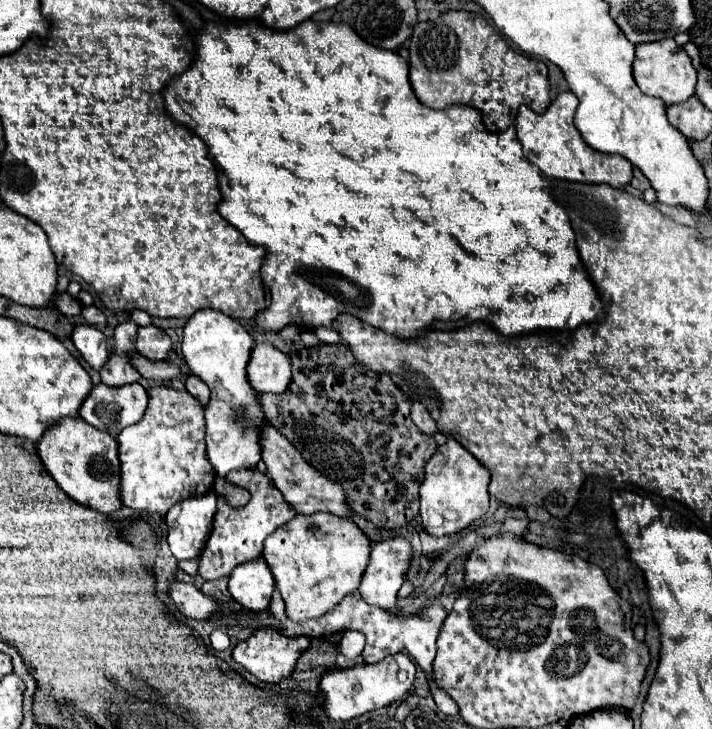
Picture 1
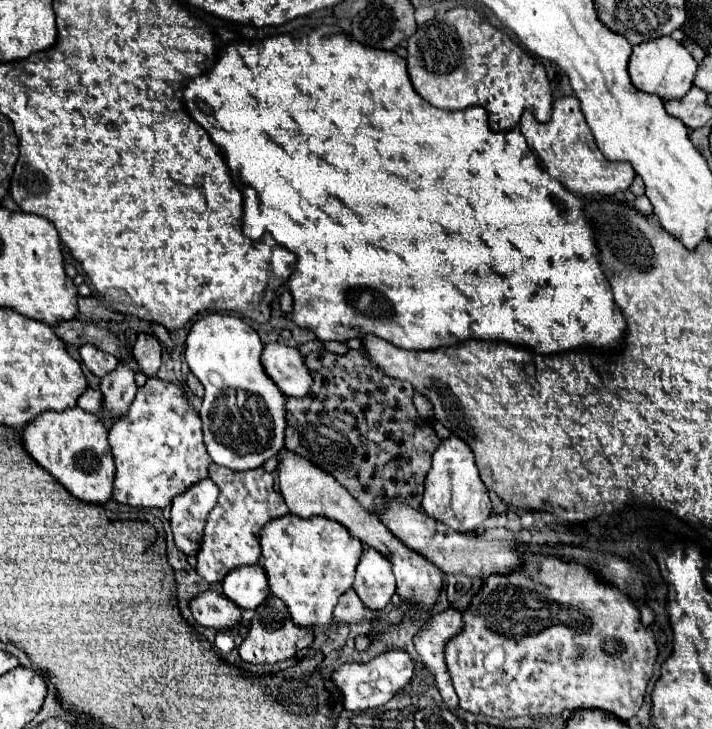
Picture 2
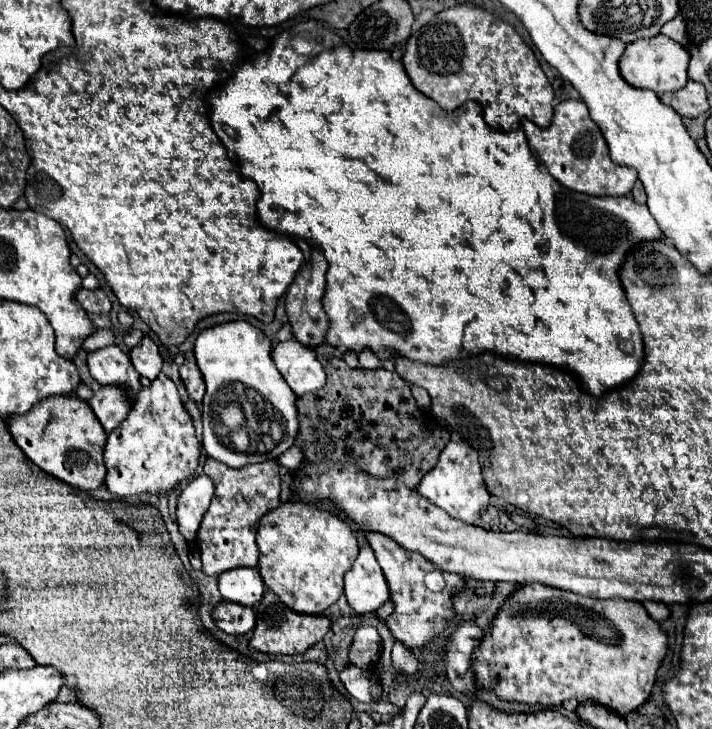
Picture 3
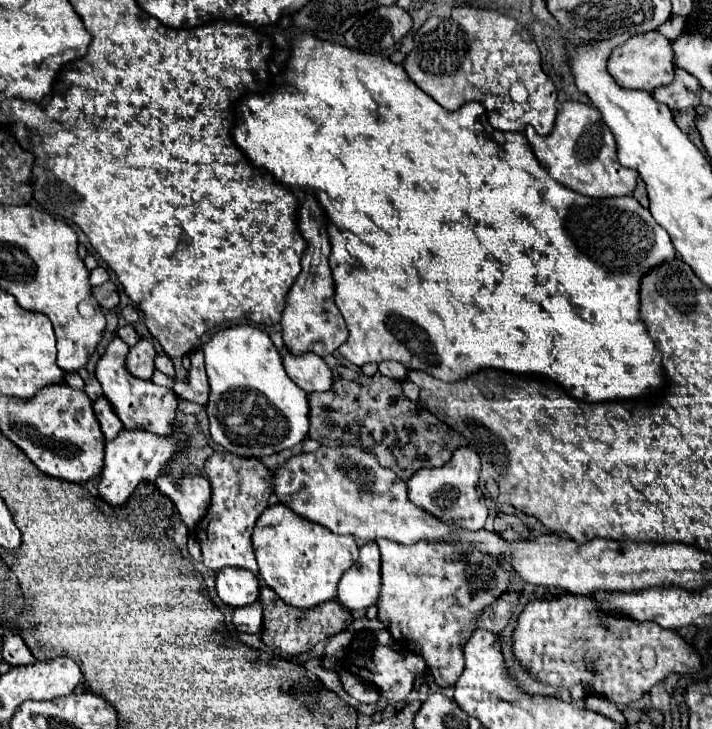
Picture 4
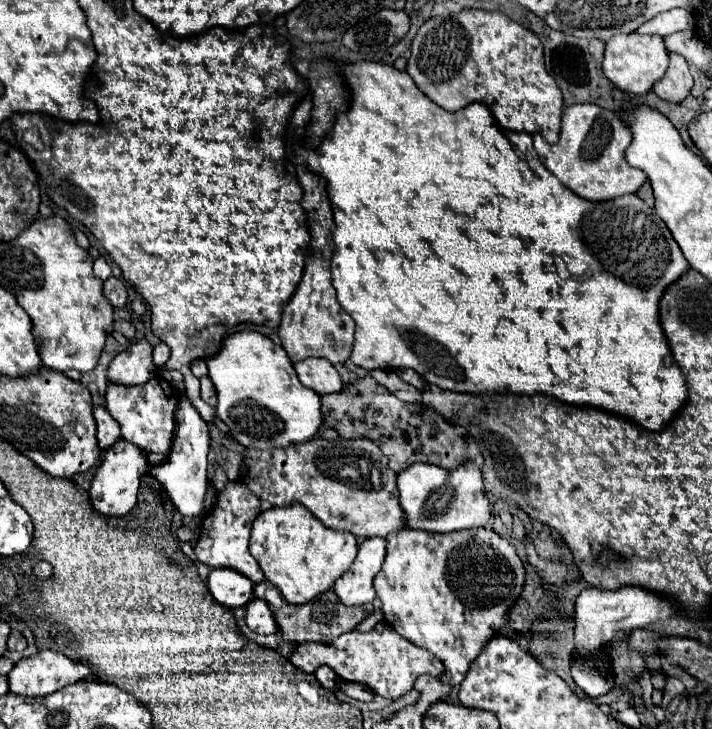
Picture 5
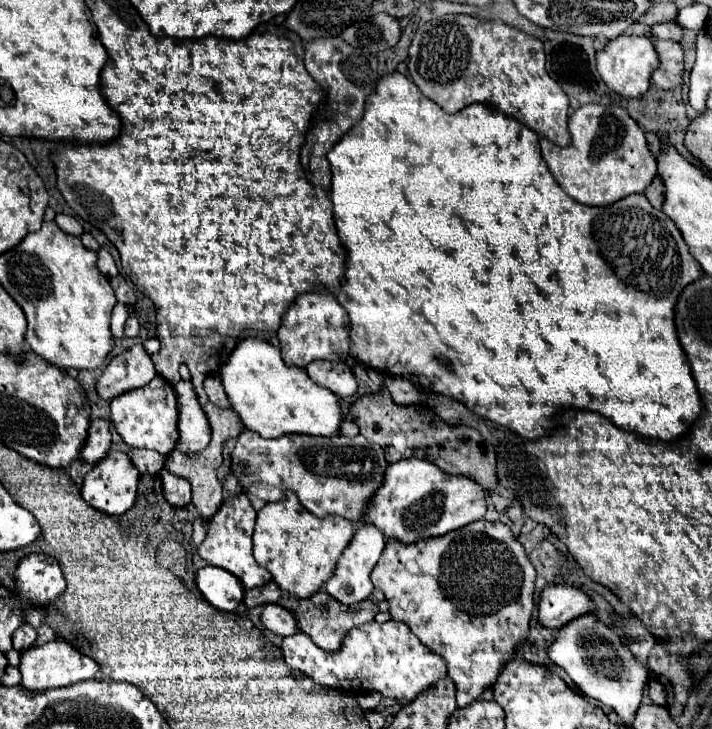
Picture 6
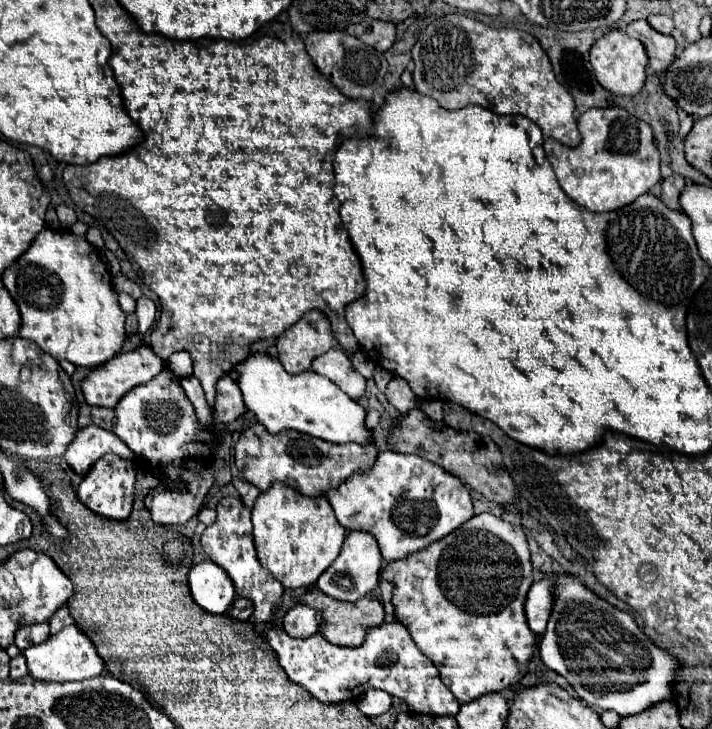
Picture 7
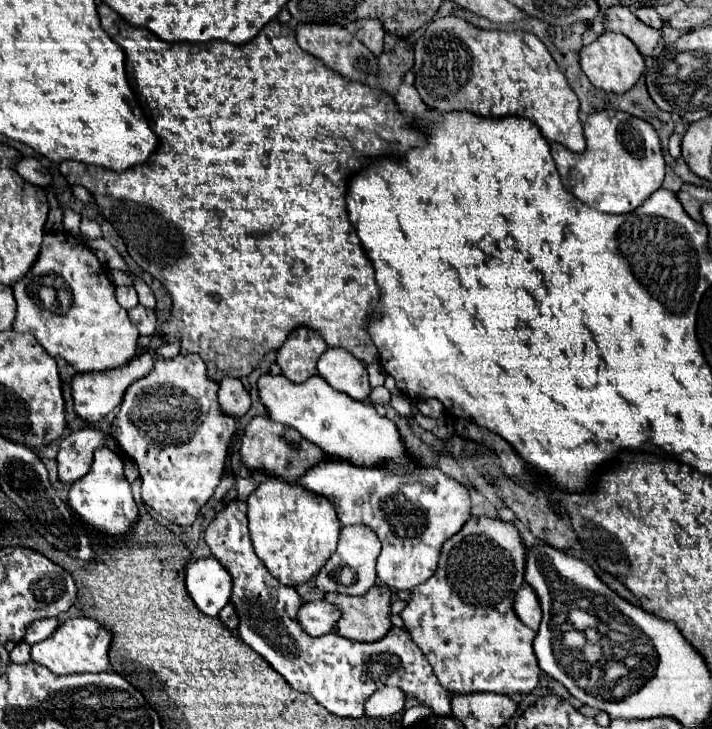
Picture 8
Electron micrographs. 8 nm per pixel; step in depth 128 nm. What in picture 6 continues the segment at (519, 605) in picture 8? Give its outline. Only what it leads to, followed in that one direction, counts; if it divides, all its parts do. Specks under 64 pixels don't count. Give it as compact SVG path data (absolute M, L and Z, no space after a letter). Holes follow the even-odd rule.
M550 584L544 588L538 604L538 616L546 628L562 628L562 624L586 614L598 614L596 604L586 592L564 584Z

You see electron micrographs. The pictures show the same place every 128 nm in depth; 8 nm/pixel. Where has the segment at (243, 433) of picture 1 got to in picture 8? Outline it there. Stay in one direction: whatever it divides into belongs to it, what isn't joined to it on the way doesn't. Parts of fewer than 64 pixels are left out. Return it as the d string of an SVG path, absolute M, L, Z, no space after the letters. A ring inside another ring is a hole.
M262 374L258 378L258 398L270 420L296 428L312 444L320 446L328 456L338 456L360 466L388 462L390 466L408 466L398 428L386 416L378 416L374 406L352 400L348 394L332 388L322 376L310 376L306 382L290 382L282 374Z

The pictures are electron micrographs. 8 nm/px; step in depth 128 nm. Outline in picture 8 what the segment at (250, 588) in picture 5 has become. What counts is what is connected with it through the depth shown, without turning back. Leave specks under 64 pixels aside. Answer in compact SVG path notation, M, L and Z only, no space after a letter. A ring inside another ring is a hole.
M210 556L186 566L186 588L198 610L208 616L218 616L220 608L230 602L232 580L226 568Z

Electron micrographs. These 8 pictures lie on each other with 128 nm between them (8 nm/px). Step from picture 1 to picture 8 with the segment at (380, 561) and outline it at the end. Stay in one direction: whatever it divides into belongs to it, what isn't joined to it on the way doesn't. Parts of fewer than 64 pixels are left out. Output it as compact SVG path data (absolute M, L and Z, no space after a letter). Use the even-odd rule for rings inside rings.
M346 526L346 528L342 528L340 540L338 540L338 550L332 554L332 558L326 562L326 566L316 576L316 586L322 592L362 596L376 582L376 558L378 558L378 554L380 554L380 540L368 526ZM344 566L350 568L354 580L336 580L336 572L340 572L340 568L344 568Z

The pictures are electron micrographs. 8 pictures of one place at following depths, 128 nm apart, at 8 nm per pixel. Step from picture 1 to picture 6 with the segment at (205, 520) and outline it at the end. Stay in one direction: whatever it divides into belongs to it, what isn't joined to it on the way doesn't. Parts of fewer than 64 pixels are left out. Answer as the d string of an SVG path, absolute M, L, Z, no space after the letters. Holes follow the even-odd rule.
M180 380L174 386L174 390L178 396L178 410L180 410L178 416L180 440L176 444L176 450L184 454L202 452L210 444L210 424L206 420L206 414L202 412L202 406L198 404L190 382ZM162 468L158 474L162 478L164 498L172 506L186 506L186 504L190 504L190 500L192 500L192 484L188 480L184 480L182 476L172 474L168 468Z

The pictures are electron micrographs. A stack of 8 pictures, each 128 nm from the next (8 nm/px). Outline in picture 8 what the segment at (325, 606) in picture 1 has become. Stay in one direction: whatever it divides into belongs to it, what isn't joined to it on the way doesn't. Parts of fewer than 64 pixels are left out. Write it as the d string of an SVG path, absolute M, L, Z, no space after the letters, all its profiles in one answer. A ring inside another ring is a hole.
M264 480L248 496L248 520L256 556L264 562L268 572L286 586L312 580L336 552L342 530L328 498L282 480Z

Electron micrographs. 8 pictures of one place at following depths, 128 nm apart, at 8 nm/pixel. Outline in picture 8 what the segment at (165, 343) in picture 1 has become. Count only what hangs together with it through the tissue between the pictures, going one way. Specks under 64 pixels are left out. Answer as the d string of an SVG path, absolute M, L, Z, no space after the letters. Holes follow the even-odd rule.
M162 344L158 346L154 352L144 352L144 354L136 354L124 368L112 368L112 370L104 370L104 372L86 372L86 374L74 374L72 380L72 398L74 398L74 408L78 412L78 416L86 422L98 422L102 420L108 412L112 412L120 402L122 396L126 392L126 388L144 378L146 374L150 374L150 370L154 368L156 360L166 360L166 358L176 358L180 354L180 344Z

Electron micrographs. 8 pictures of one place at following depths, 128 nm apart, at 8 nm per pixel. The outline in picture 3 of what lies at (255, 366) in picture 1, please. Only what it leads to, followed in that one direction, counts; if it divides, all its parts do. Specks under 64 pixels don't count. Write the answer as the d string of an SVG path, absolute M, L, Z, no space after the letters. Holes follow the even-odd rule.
M298 340L278 342L272 348L272 360L296 396L316 392L326 382L322 364L316 360L316 352Z

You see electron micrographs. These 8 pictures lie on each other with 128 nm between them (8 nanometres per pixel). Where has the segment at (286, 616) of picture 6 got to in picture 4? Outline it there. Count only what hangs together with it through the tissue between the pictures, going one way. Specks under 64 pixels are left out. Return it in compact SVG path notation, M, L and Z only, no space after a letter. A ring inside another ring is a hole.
M258 602L234 610L234 626L238 632L258 634L262 628L262 606Z

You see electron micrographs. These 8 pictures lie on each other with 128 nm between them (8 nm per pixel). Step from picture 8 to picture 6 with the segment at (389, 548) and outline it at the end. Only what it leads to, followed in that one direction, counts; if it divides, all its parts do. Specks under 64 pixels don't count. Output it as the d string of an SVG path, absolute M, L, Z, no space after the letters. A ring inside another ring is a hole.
M418 458L398 460L396 464L388 466L382 488L376 492L366 512L366 520L378 526L386 538L396 538L404 544L422 538L444 536L470 522L482 520L484 516L486 516L484 488L480 488L468 476L450 476L440 468L436 468L436 464Z

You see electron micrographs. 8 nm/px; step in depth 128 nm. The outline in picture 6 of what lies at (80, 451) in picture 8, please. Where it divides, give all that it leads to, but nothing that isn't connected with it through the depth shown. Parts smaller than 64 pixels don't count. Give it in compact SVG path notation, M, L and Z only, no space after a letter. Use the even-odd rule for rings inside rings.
M96 418L90 422L90 430L88 430L88 442L84 446L84 450L80 452L80 460L86 462L98 462L102 460L112 444L112 434L110 434L110 422ZM134 449L128 453L140 474L158 474L162 469L166 457L154 450Z

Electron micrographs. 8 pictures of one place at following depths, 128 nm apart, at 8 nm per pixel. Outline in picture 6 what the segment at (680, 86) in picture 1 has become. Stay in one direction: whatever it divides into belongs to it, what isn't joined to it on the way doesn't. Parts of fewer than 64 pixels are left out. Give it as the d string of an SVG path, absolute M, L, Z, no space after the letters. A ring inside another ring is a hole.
M622 34L616 40L608 42L596 54L596 62L598 62L598 74L602 76L604 84L624 98L644 96L644 92L650 88L650 76L654 68L660 66L660 58L652 40L646 36L628 36L628 34Z

